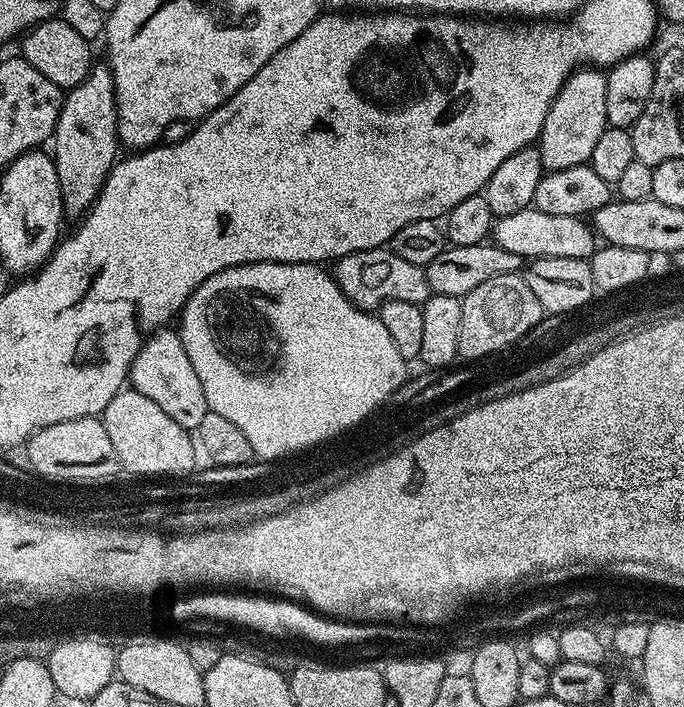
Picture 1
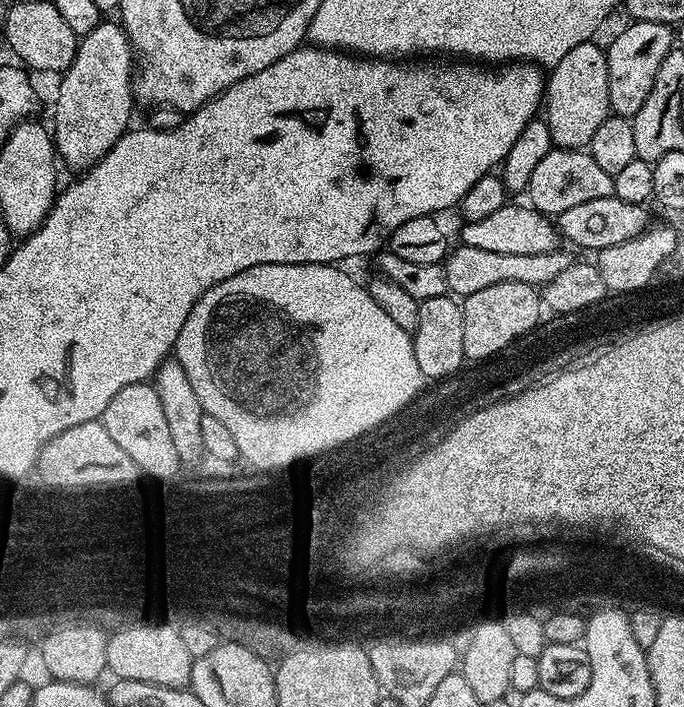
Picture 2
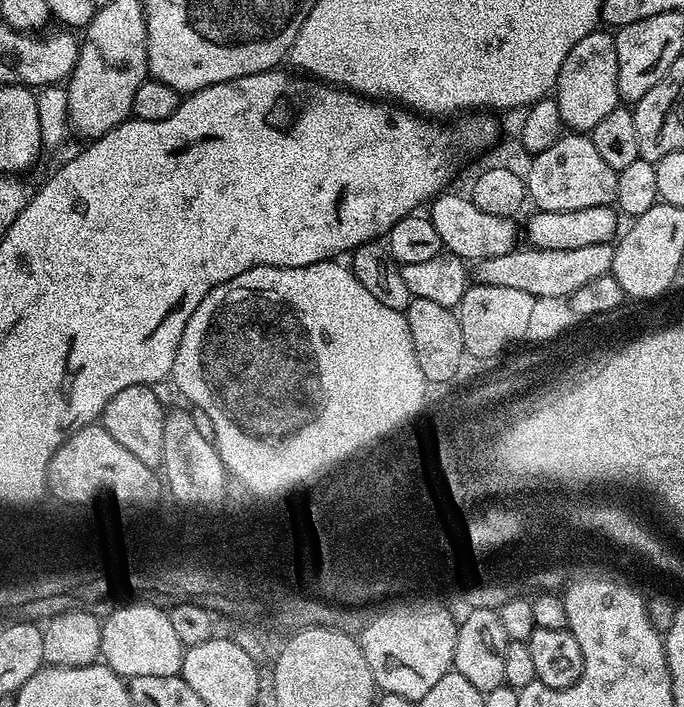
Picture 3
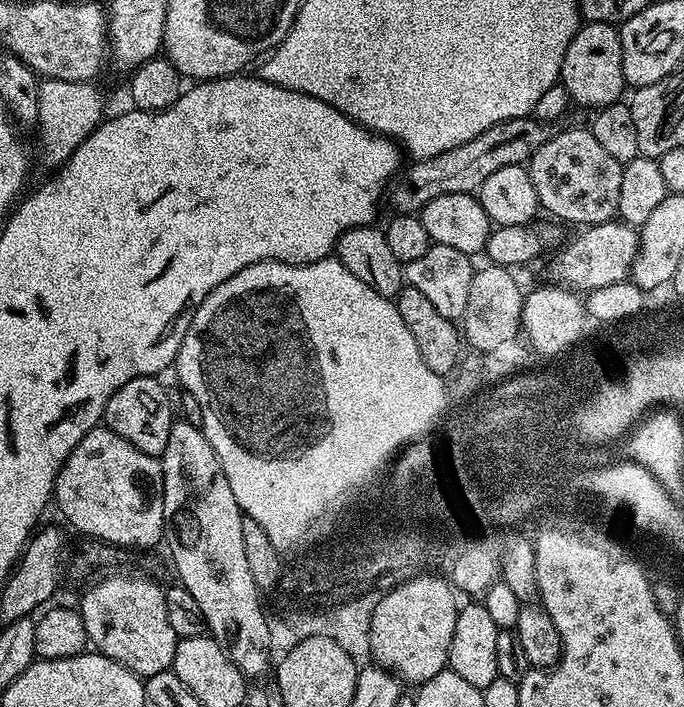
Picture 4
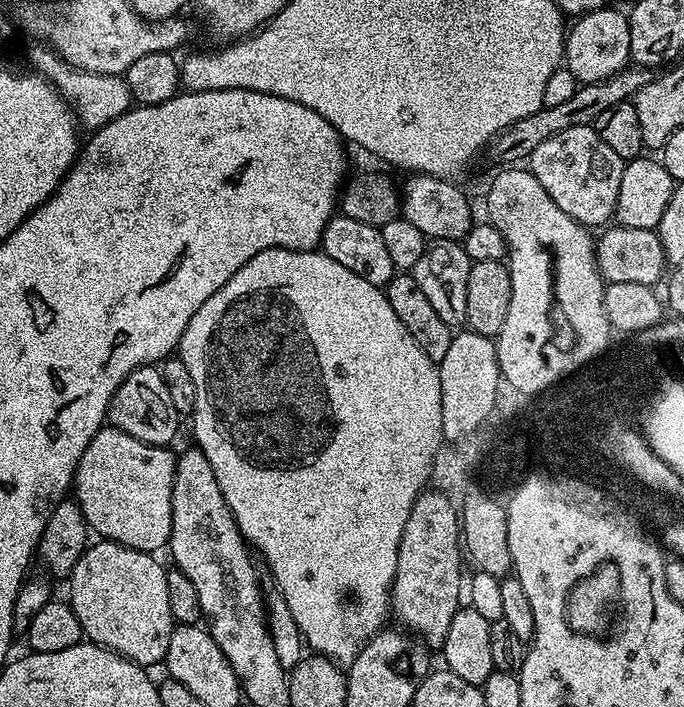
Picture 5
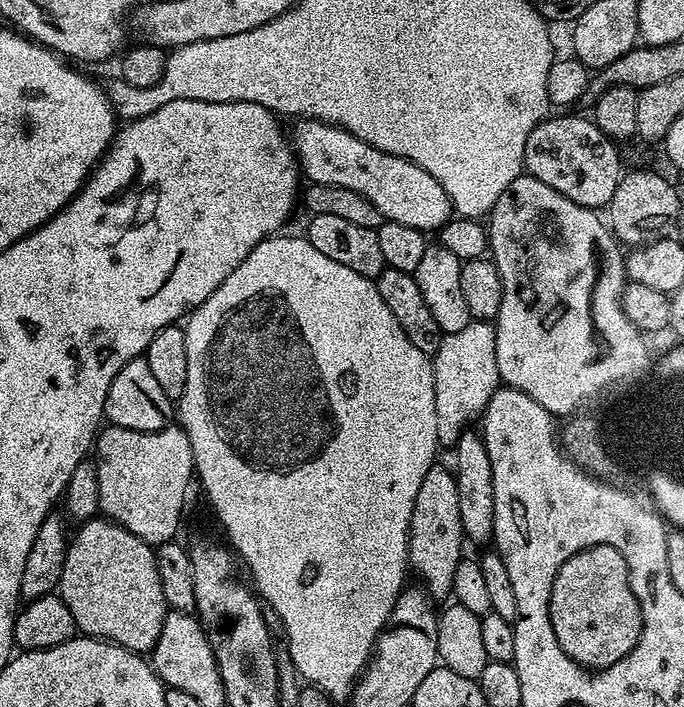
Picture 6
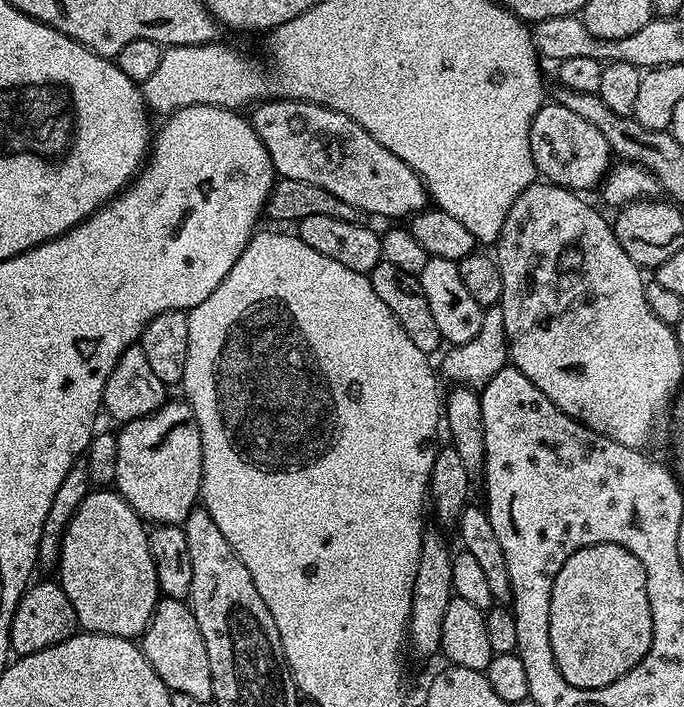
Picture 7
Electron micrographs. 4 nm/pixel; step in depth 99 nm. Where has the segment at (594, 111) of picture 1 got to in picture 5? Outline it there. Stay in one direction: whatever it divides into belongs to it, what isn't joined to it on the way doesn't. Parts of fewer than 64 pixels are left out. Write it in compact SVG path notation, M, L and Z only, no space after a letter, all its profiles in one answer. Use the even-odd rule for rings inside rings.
M609 6L579 17L573 24L576 25L573 28L571 25L566 32L563 63L570 70L570 74L574 74L577 82L602 82L629 67L630 26L623 11L620 13L615 6Z

